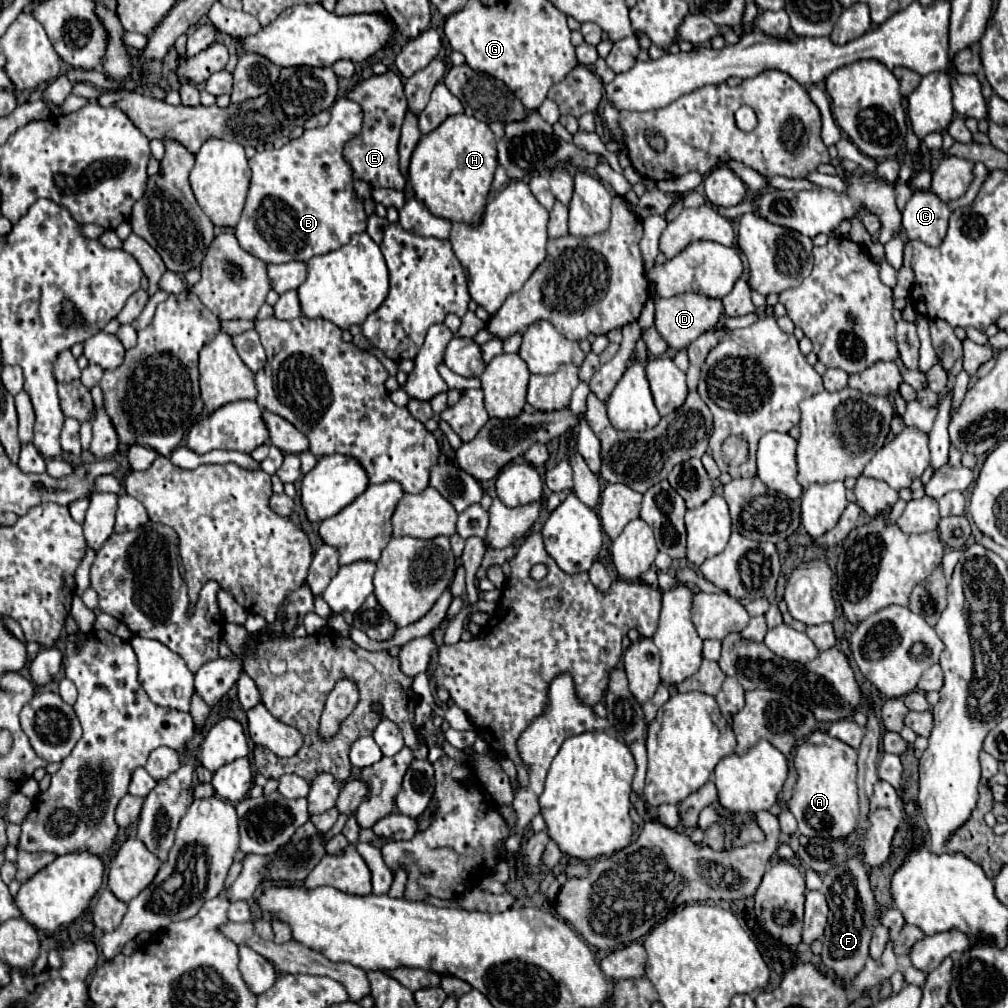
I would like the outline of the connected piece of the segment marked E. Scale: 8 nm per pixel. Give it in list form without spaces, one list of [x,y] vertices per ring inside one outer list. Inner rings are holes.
[[[387,71],[385,75],[373,75],[359,83],[353,91],[347,93],[349,99],[357,101],[365,111],[365,121],[361,133],[351,139],[345,147],[345,159],[351,163],[355,177],[369,181],[375,189],[377,187],[391,187],[391,189],[403,189],[405,177],[399,169],[399,133],[403,125],[403,117],[407,111],[407,99],[403,93],[401,77],[393,71]]]

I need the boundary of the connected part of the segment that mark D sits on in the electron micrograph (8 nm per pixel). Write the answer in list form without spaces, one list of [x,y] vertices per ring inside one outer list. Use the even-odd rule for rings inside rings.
[[[681,293],[675,297],[661,297],[657,301],[655,311],[655,329],[667,339],[673,351],[687,347],[699,335],[703,335],[709,327],[713,327],[723,313],[723,303],[719,299],[711,299],[701,293]]]

